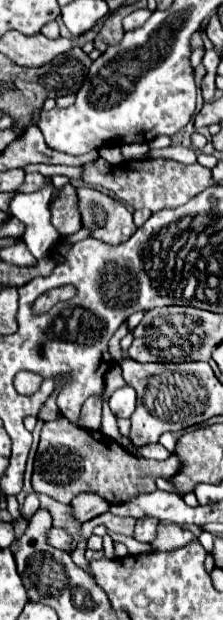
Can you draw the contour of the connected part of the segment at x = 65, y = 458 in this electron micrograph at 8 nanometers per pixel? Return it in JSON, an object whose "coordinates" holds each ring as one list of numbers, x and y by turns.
{"coordinates":[[57,417,43,425,41,441,35,457,33,471,33,489,37,493,49,495,55,501,69,505,69,501,85,491,97,493,105,497,109,503,123,503,137,493,155,491,155,479,173,479,181,469,181,459,171,455,167,461,155,459,135,459,131,453,121,449,113,439,103,435,101,431,79,429,73,423,65,421,65,417]]}

